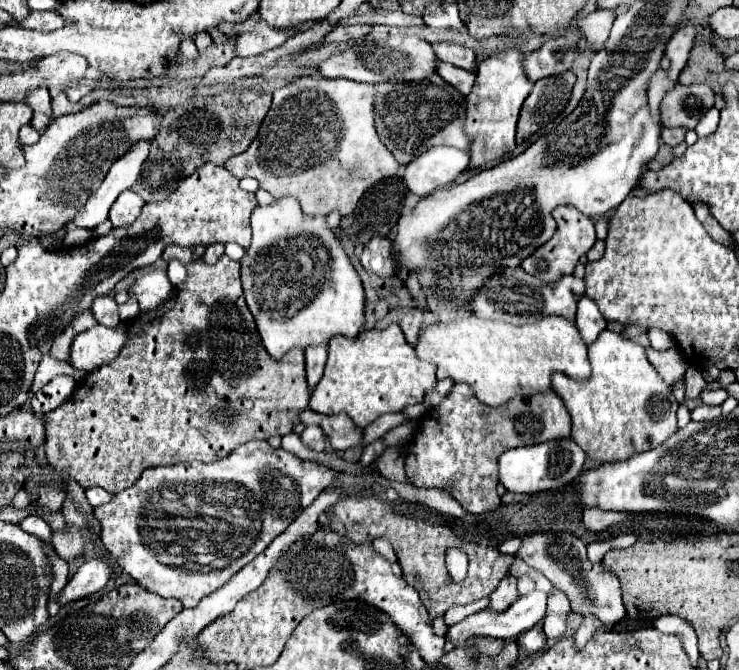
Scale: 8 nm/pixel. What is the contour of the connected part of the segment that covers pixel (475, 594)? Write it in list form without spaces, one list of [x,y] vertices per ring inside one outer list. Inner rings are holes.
[[[346,494],[332,508],[320,514],[318,522],[358,544],[372,542],[374,538],[388,538],[398,554],[404,580],[418,590],[420,600],[430,612],[430,618],[444,614],[452,604],[472,604],[480,598],[490,596],[490,592],[498,586],[498,582],[508,574],[508,568],[512,564],[512,556],[502,554],[494,546],[460,540],[460,536],[452,528],[398,514],[390,502],[378,500],[374,496]],[[452,546],[464,550],[470,558],[468,576],[462,582],[454,582],[444,564],[444,554]]]

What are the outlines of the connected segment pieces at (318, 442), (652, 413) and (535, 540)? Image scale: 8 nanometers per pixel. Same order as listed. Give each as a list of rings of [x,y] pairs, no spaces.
[[[306,426],[304,432],[300,434],[300,438],[302,438],[304,446],[314,452],[322,452],[326,448],[326,436],[324,436],[322,428],[318,428],[318,426]]]
[[[602,330],[596,342],[588,346],[588,358],[592,364],[590,378],[576,380],[556,372],[552,374],[552,390],[564,400],[572,416],[572,438],[590,458],[620,462],[660,446],[678,430],[678,404],[672,388],[656,374],[644,346],[620,332]]]
[[[534,532],[522,536],[522,546],[516,552],[530,568],[542,572],[558,590],[562,590],[572,602],[576,614],[596,614],[604,628],[614,628],[626,618],[622,604],[620,582],[614,574],[602,570],[602,564],[590,564],[586,558],[586,544],[568,532]]]

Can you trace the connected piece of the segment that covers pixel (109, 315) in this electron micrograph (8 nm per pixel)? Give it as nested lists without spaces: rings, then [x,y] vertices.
[[[110,294],[100,296],[100,298],[94,300],[92,314],[96,316],[98,324],[104,324],[104,326],[116,326],[116,324],[120,324],[118,304],[116,304],[116,300]]]

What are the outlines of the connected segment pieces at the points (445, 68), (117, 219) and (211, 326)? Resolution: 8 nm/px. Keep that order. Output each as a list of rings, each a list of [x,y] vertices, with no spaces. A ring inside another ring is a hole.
[[[438,62],[436,66],[436,74],[440,74],[440,78],[444,78],[446,82],[450,82],[454,88],[458,88],[462,94],[468,94],[472,90],[472,84],[476,80],[476,74],[470,70],[460,70],[452,64],[446,62]]]
[[[132,190],[122,192],[118,196],[118,200],[110,208],[110,222],[112,222],[112,226],[120,228],[120,226],[132,224],[140,216],[144,204],[146,202],[138,194],[134,194]]]
[[[226,254],[220,258],[220,262],[216,262],[214,266],[206,266],[206,262],[202,258],[190,262],[186,266],[186,282],[180,288],[174,288],[172,296],[160,304],[154,310],[148,312],[140,312],[136,318],[126,320],[124,328],[128,334],[128,342],[122,346],[122,350],[118,352],[118,356],[108,362],[102,364],[100,368],[88,372],[82,380],[76,382],[76,388],[72,392],[72,396],[58,406],[56,410],[48,412],[46,418],[46,458],[54,468],[66,468],[70,472],[70,476],[86,490],[90,486],[100,486],[104,490],[108,490],[110,494],[122,492],[126,488],[130,488],[140,474],[146,468],[154,468],[154,466],[170,466],[170,464],[178,464],[178,462],[188,462],[188,460],[200,460],[200,462],[216,462],[224,456],[228,456],[236,446],[248,442],[248,440],[268,440],[272,436],[286,436],[288,432],[292,432],[292,428],[298,424],[298,414],[302,410],[308,408],[308,398],[310,398],[310,390],[306,384],[306,370],[304,370],[304,350],[302,348],[292,348],[288,350],[288,354],[284,354],[284,358],[280,358],[280,362],[276,362],[262,346],[260,342],[260,334],[256,330],[254,318],[244,302],[244,294],[242,294],[242,286],[240,286],[240,264],[230,260]]]

